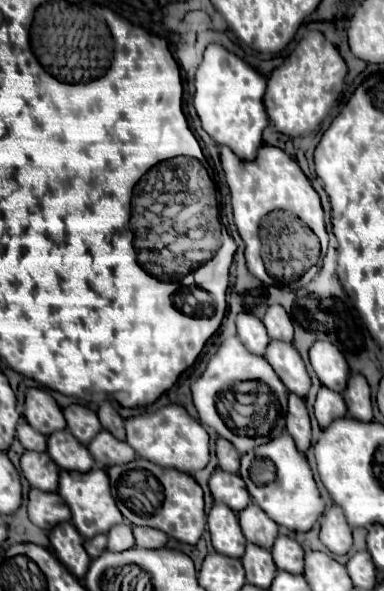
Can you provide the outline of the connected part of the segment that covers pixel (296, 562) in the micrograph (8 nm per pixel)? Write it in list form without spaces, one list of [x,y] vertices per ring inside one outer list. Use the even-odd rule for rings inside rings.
[[[278,535],[272,547],[272,557],[278,569],[294,573],[294,575],[302,575],[304,573],[304,551],[298,545],[296,539],[292,539],[290,535]]]

